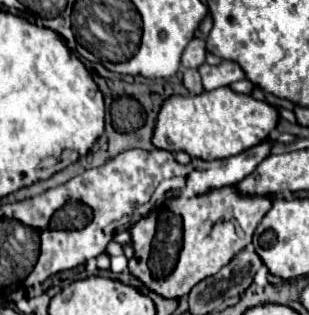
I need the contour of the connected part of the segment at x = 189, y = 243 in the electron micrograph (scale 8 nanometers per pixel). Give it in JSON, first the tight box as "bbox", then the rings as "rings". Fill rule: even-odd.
{"bbox":[128,186,270,298],"rings":[[[234,186],[212,190],[198,198],[176,198],[174,214],[182,218],[182,246],[172,256],[174,260],[164,260],[162,264],[152,264],[152,228],[148,232],[148,216],[136,222],[130,230],[134,258],[128,264],[132,276],[136,276],[148,290],[160,294],[162,298],[182,298],[198,282],[214,276],[224,264],[228,264],[242,248],[252,242],[252,234],[260,224],[262,216],[268,212],[270,196],[240,196]]]}

